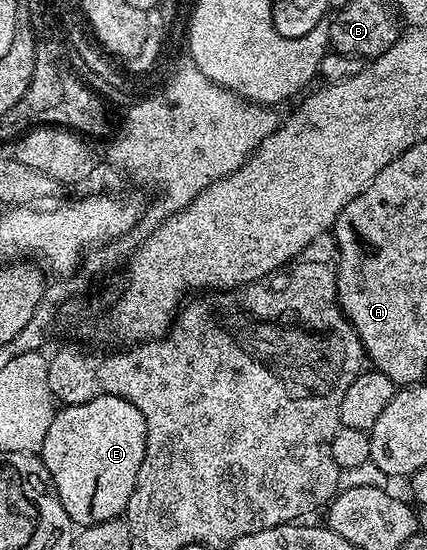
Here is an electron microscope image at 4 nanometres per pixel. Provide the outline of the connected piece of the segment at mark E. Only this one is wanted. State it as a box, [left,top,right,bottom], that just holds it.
[41,397,146,527]

